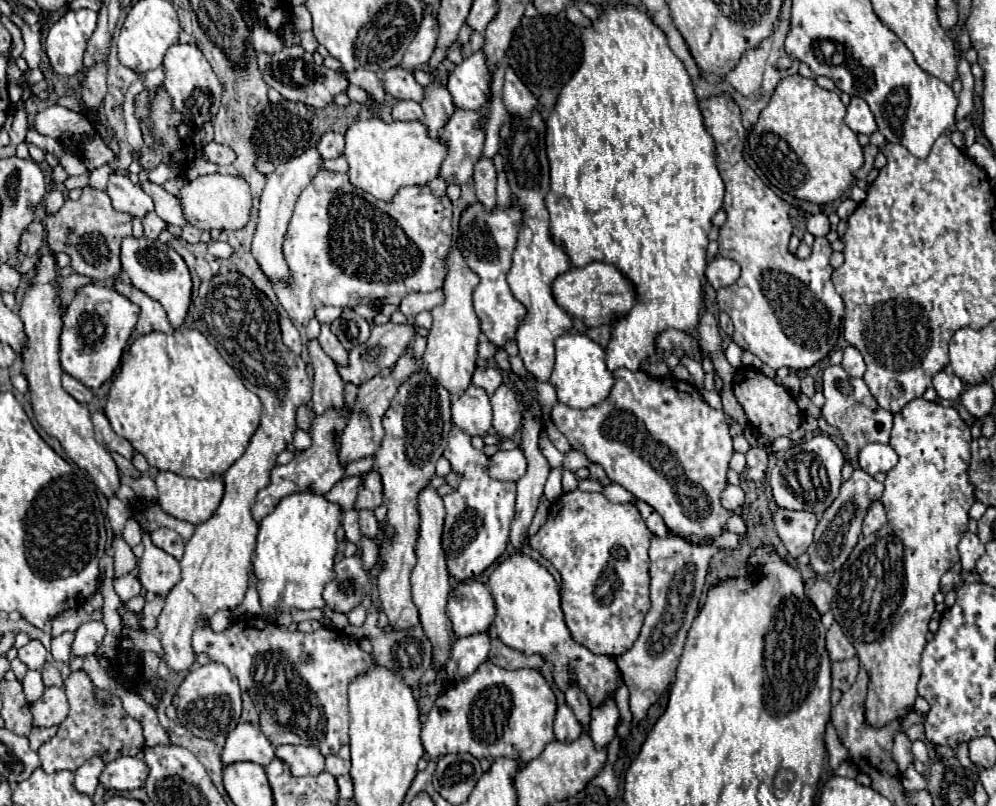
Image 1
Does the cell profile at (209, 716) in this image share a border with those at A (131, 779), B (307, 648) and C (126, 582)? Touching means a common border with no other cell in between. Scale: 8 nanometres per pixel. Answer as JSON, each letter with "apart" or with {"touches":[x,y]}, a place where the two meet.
{"A":"apart","B":{"touches":[230,671]},"C":"apart"}

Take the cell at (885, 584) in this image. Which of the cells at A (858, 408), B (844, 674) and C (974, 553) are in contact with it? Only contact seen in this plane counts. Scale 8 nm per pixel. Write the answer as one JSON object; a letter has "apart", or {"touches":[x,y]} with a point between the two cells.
{"A":{"touches":[891,429]},"B":{"touches":[859,661]},"C":{"touches":[958,544]}}

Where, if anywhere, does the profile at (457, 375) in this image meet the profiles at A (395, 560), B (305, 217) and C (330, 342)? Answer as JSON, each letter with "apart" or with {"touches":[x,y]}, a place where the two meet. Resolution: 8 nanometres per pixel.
{"A":{"touches":[437,381]},"B":{"touches":[445,265]},"C":"apart"}

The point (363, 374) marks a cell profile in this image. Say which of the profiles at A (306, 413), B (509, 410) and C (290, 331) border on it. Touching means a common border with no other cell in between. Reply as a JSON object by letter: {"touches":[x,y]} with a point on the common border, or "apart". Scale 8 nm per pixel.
{"A":"apart","B":"apart","C":"apart"}

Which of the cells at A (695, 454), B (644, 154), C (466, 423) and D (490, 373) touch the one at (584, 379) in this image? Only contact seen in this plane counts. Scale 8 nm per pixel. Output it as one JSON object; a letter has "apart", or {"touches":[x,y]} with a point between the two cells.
{"A":{"touches":[594,404]},"B":{"touches":[605,361]},"C":"apart","D":"apart"}

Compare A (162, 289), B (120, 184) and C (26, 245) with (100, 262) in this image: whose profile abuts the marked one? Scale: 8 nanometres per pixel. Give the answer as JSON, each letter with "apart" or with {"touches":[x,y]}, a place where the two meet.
{"A":{"touches":[120,252]},"B":{"touches":[115,208]},"C":{"touches":[44,229]}}

